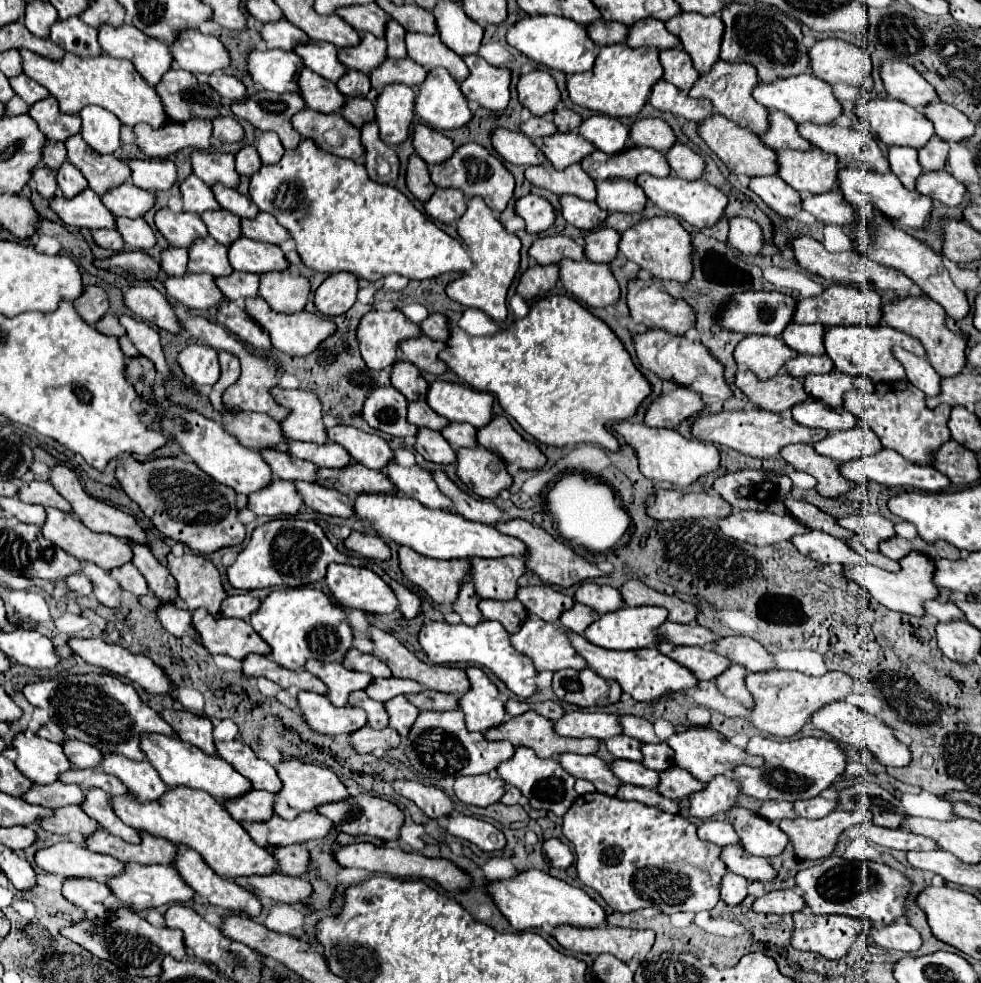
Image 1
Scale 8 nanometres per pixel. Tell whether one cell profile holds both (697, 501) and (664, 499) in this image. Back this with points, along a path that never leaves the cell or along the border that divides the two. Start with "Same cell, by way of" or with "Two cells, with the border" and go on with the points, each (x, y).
Same cell, by way of (680, 506)

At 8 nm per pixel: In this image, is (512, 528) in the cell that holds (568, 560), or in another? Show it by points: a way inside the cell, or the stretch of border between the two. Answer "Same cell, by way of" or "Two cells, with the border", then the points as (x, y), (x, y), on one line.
Same cell, by way of (540, 546)

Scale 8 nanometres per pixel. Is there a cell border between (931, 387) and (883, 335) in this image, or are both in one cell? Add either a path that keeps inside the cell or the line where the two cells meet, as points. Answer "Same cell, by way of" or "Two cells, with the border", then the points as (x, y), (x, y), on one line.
Two cells, with the border (906, 379), (905, 369), (902, 369), (901, 363), (893, 356), (891, 350), (895, 346), (900, 346), (911, 354), (926, 357)

